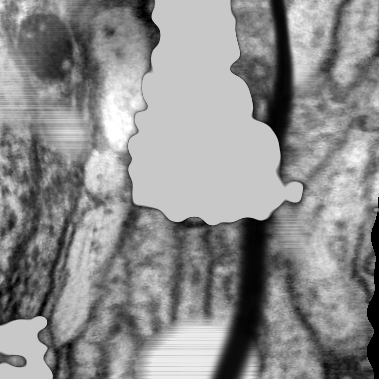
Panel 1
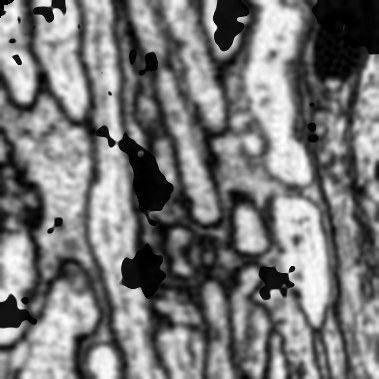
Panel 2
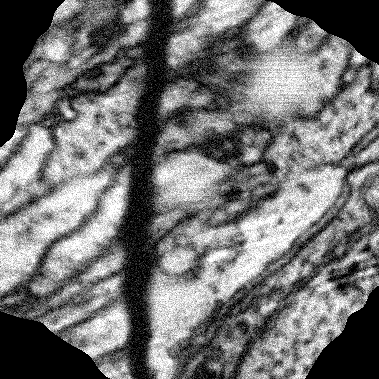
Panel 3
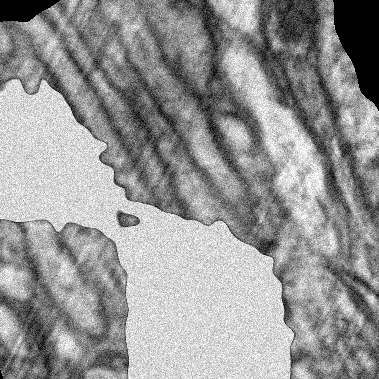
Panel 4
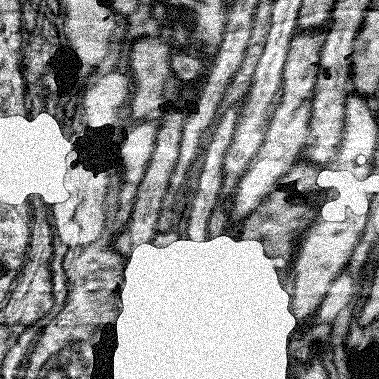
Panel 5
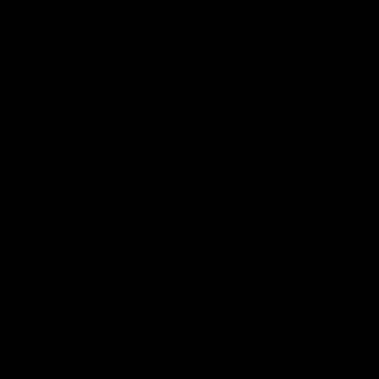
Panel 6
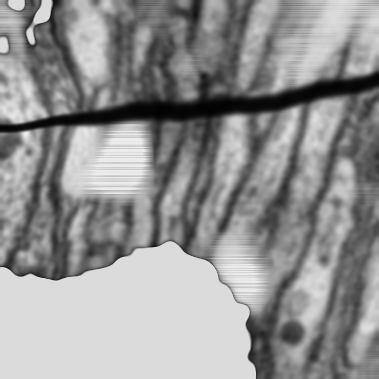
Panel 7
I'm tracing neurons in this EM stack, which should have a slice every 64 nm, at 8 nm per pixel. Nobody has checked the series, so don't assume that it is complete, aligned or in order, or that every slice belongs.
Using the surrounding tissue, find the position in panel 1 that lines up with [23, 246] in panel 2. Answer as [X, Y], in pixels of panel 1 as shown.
[315, 249]

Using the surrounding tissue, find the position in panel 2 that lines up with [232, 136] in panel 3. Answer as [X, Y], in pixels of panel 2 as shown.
[205, 264]

